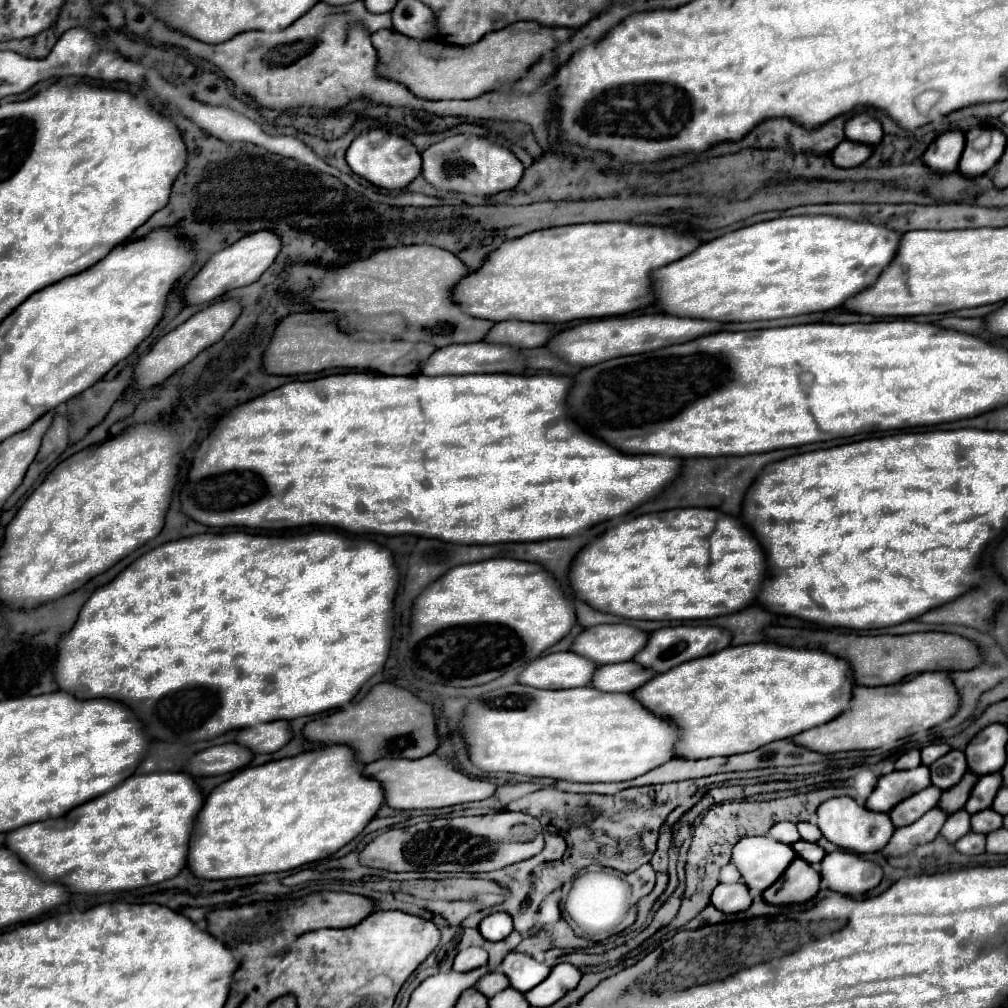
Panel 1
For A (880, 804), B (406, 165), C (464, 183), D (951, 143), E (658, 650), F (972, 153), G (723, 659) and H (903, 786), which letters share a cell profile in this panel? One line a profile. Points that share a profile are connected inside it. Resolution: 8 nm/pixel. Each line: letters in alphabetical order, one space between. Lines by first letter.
A H
B
C
D
E
F
G

